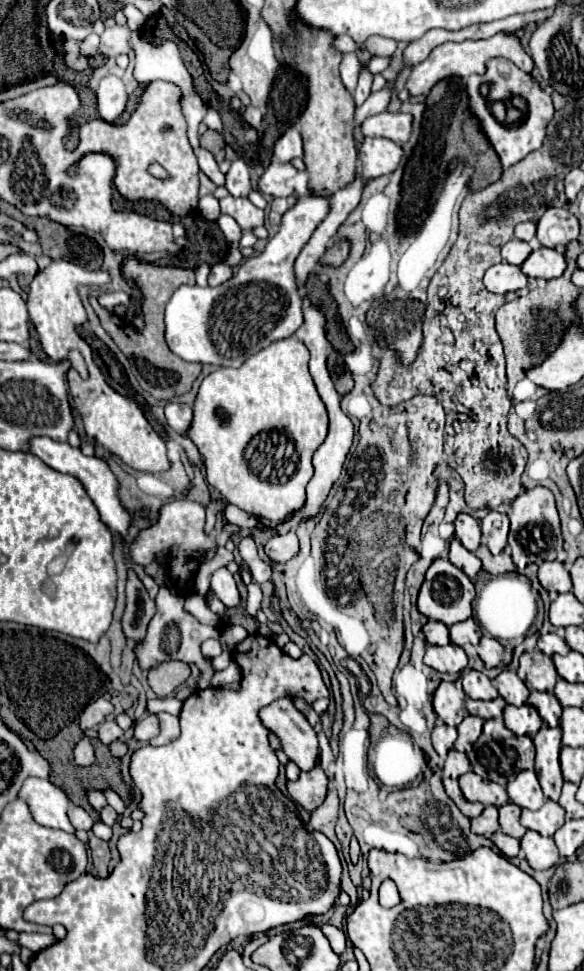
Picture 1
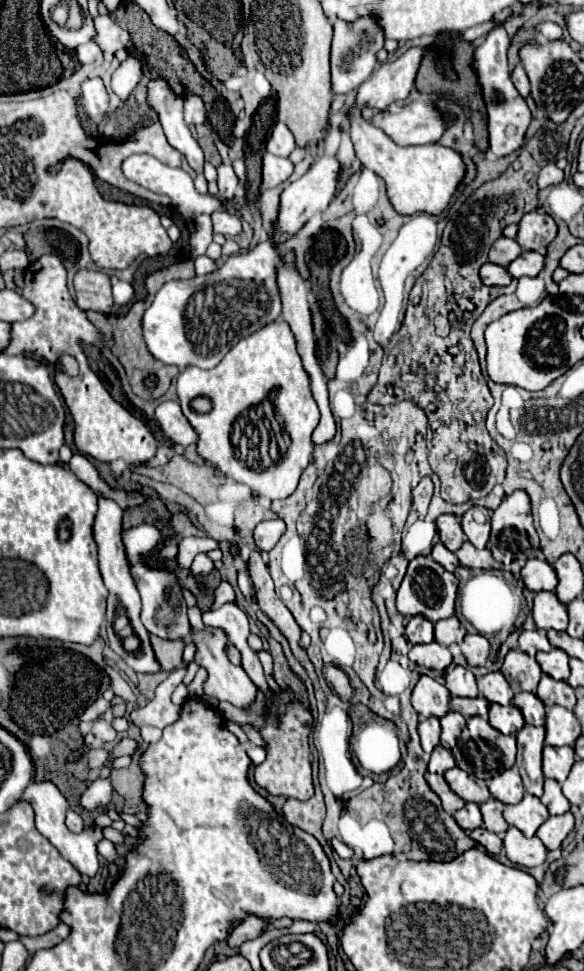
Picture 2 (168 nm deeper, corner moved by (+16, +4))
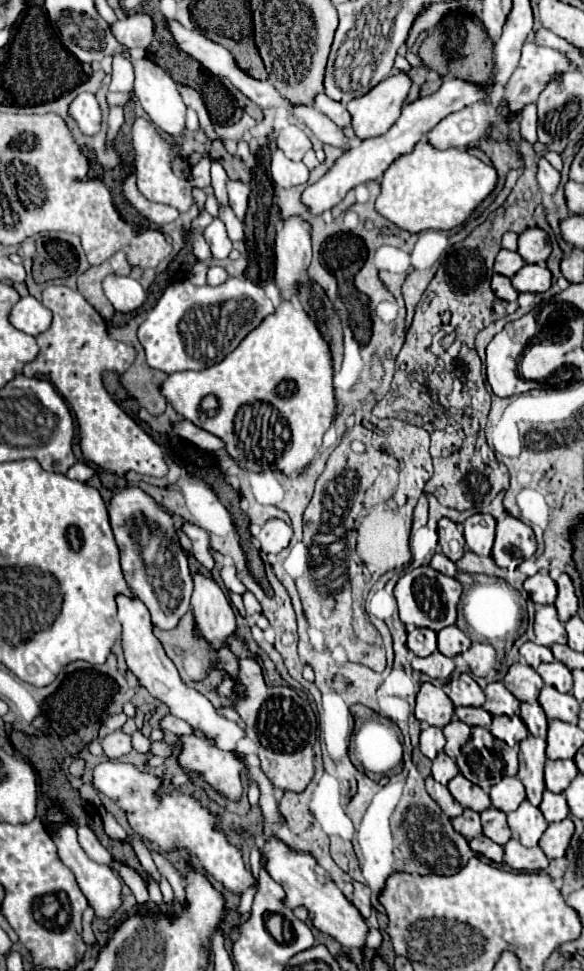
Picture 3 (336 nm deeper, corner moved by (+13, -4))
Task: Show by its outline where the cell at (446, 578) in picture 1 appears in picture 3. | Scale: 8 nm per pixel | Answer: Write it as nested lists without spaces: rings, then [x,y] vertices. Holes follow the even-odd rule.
[[[417,567],[417,569],[405,573],[397,581],[395,597],[399,603],[399,617],[405,625],[441,631],[449,625],[455,625],[457,603],[461,597],[461,583],[453,577],[447,577],[447,575],[431,569],[431,567]]]

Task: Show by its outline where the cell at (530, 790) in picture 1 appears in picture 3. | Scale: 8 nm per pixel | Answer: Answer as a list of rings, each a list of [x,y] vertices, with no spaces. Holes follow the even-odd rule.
[[[503,777],[497,785],[491,787],[491,801],[503,813],[515,811],[525,799],[525,787],[517,777]]]

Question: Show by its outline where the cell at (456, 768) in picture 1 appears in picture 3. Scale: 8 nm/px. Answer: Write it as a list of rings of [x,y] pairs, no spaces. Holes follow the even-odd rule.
[[[439,753],[432,761],[431,775],[435,781],[447,785],[449,779],[453,779],[459,773],[457,765],[451,757],[447,757],[445,753]]]

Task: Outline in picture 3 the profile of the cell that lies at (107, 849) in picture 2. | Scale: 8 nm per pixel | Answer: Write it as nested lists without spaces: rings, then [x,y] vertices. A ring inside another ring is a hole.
[[[115,859],[111,861],[111,867],[117,869],[117,873],[119,873],[119,877],[123,879],[123,883],[133,891],[137,903],[139,903],[141,907],[145,907],[147,901],[149,901],[149,893],[147,893],[147,885],[145,885],[145,881],[141,879],[141,875],[139,875],[135,869],[131,869],[129,865],[125,865],[125,863],[121,863],[121,861],[115,861]]]

